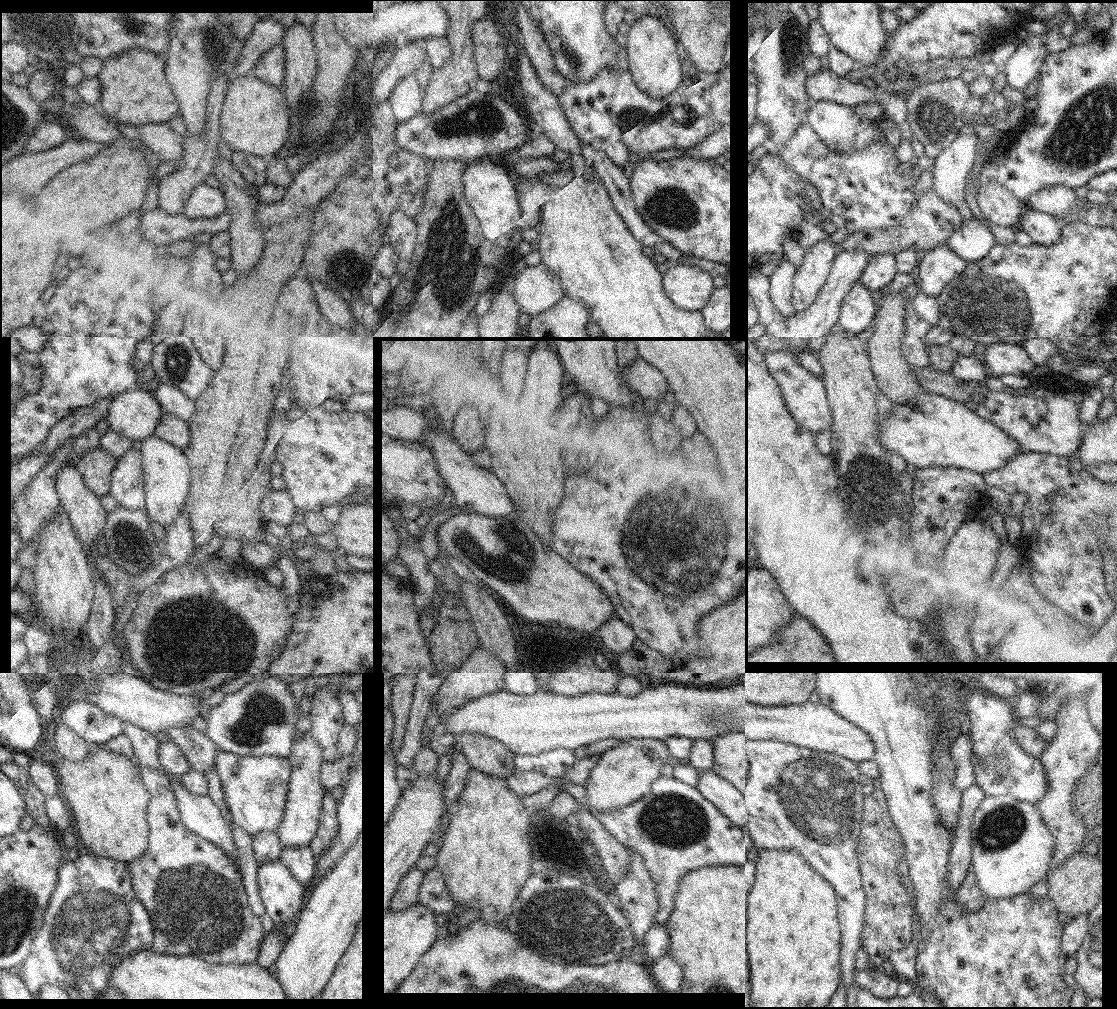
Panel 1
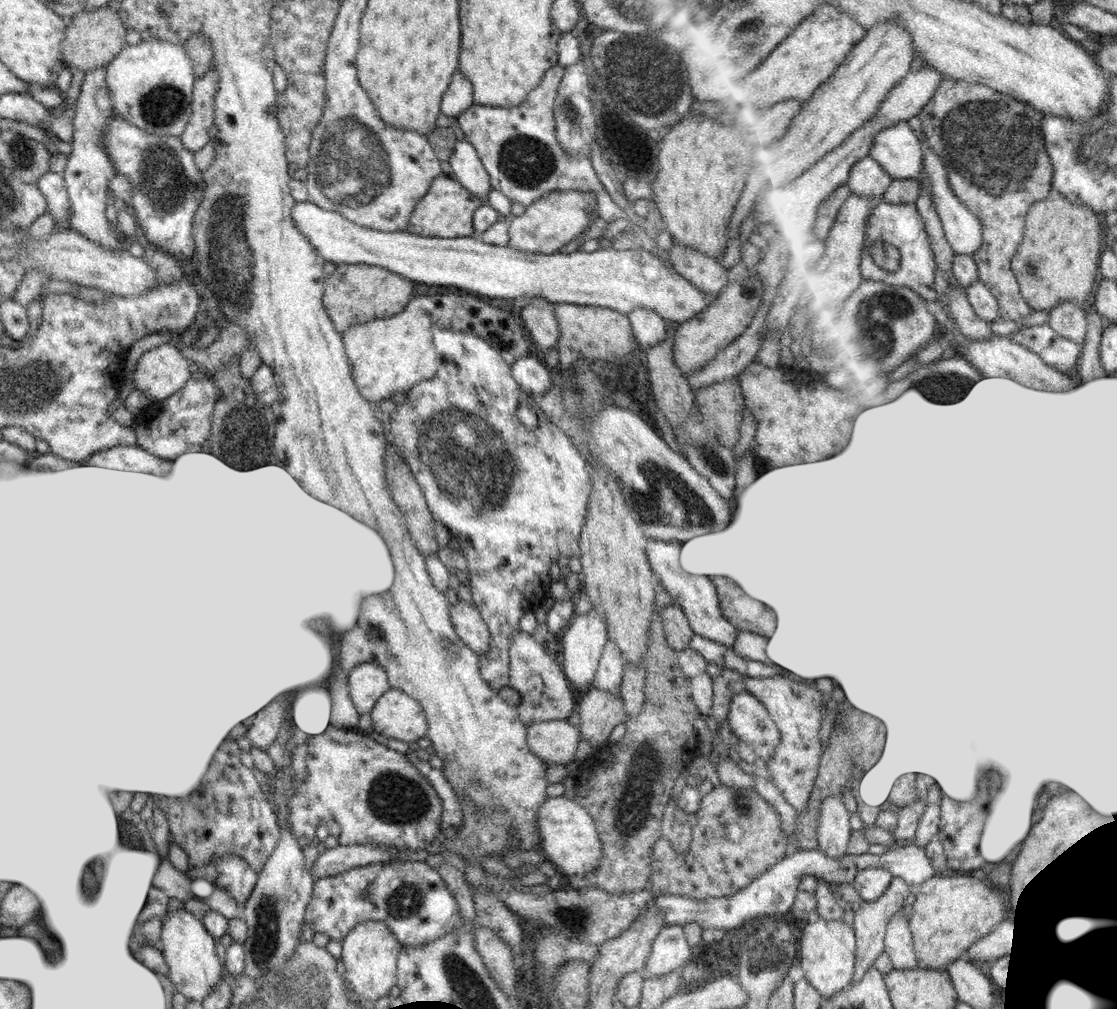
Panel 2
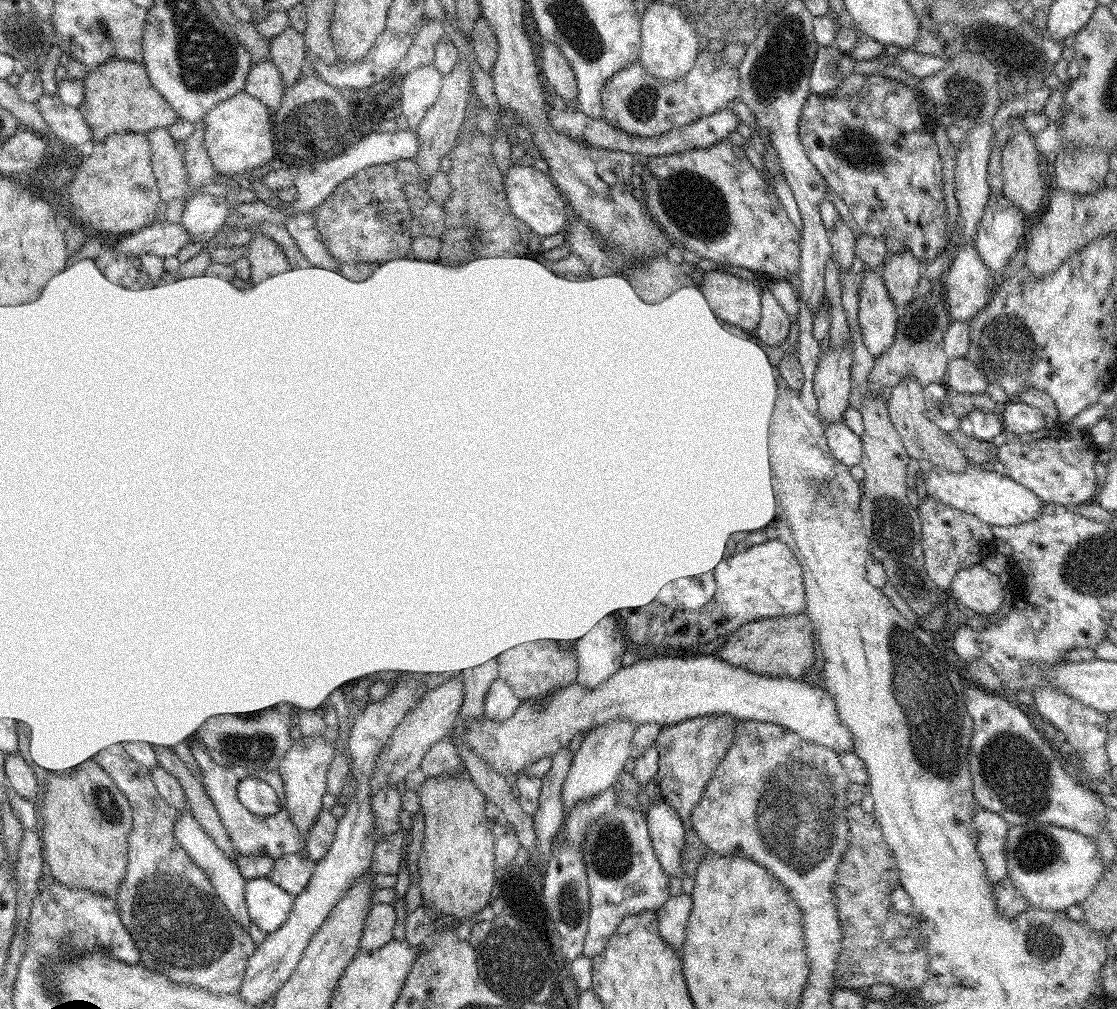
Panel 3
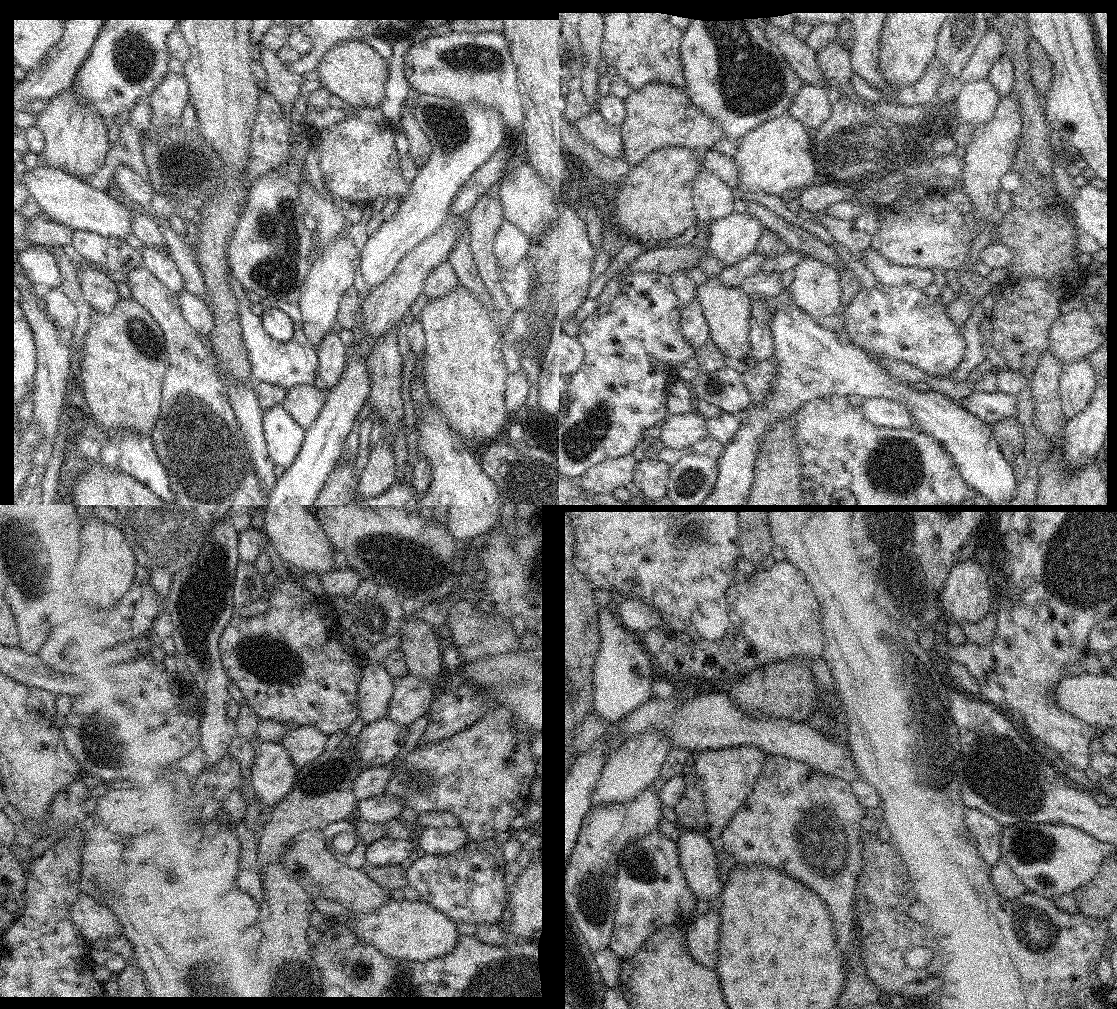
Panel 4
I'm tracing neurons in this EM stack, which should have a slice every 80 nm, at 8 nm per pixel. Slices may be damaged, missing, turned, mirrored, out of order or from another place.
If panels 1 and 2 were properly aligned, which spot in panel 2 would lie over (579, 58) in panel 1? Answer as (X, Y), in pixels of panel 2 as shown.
(452, 973)

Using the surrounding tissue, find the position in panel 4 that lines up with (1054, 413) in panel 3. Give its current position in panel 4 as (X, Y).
(465, 834)

